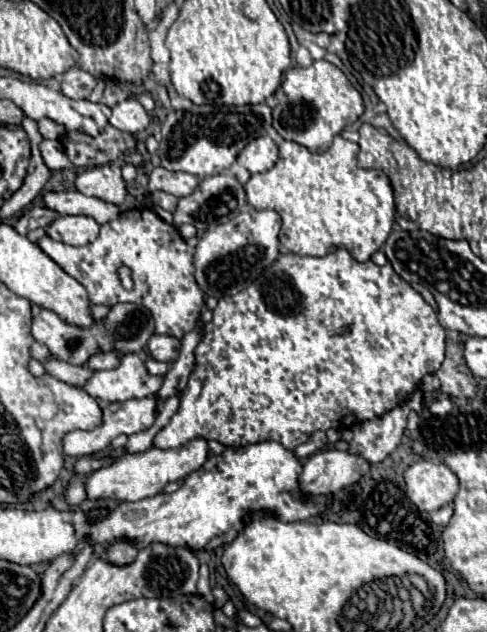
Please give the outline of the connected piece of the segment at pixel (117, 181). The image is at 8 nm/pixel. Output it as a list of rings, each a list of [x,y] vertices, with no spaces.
[[[106,164],[106,166],[84,170],[74,180],[74,186],[78,192],[86,196],[92,196],[116,206],[120,206],[126,196],[126,186],[118,164]]]

